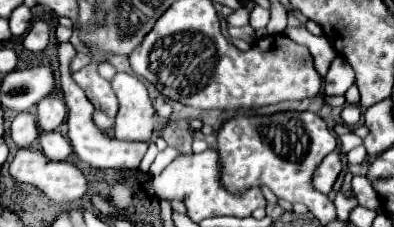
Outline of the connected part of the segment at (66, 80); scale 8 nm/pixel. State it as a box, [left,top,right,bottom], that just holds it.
[58,43,148,169]

